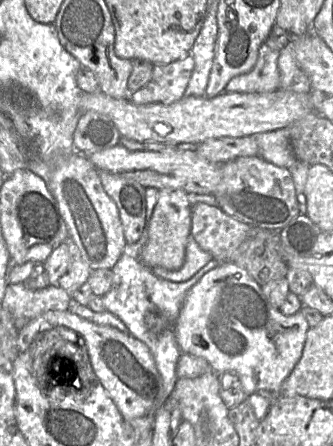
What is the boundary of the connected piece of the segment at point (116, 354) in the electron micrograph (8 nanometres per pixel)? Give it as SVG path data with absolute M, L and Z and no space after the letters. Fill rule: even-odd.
M70 310L47 311L29 321L18 331L16 342L18 351L25 352L37 333L53 327L67 328L77 335L74 340L82 339L94 373L124 420L144 417L157 407L157 397L163 383L155 360L143 342L116 328L92 323Z

